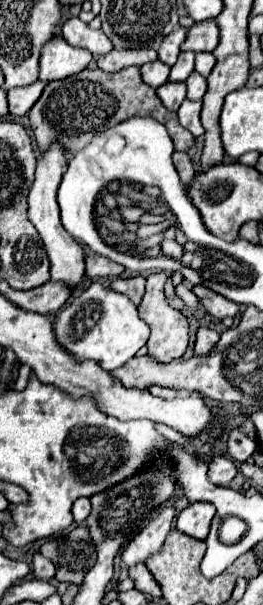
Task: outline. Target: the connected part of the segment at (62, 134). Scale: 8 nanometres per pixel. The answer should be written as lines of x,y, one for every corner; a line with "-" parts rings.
128,67
118,73
106,73
102,69
84,69
66,79
50,81
42,97
34,103
34,109
30,109
28,119
40,151
44,151
52,141
58,141
66,147
70,155
74,155
94,135
136,115
154,117
156,121
160,121
168,129
176,151
188,151
194,145
194,135
182,129
178,115
174,111
168,111
156,91
142,81
138,67

